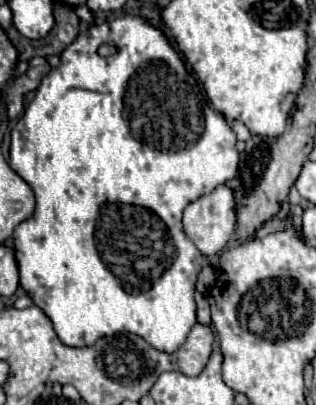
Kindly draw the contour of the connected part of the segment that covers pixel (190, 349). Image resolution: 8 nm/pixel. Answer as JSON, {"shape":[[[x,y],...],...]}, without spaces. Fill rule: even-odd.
{"shape":[[[196,323],[188,335],[188,341],[176,353],[180,371],[188,377],[196,377],[198,373],[202,373],[212,353],[212,343],[214,343],[212,329],[208,325]]]}

